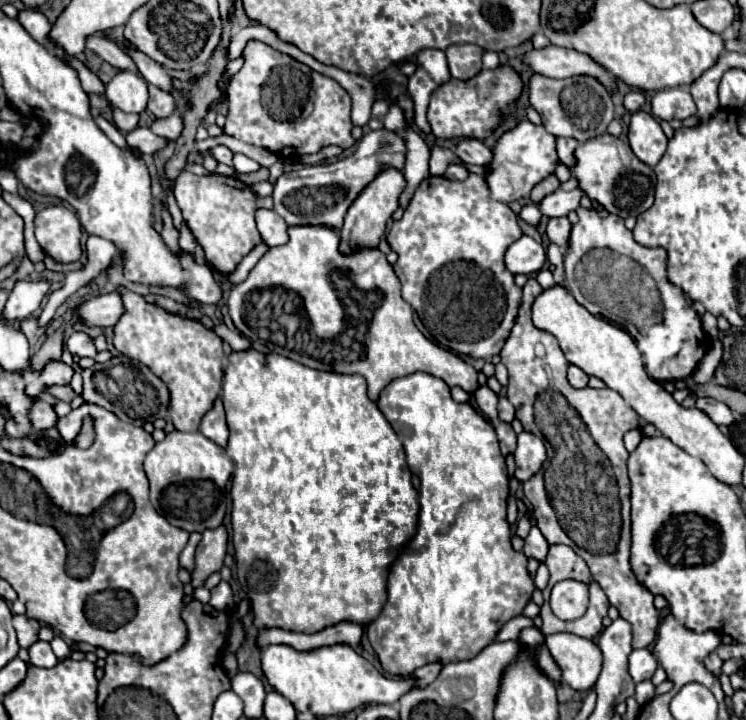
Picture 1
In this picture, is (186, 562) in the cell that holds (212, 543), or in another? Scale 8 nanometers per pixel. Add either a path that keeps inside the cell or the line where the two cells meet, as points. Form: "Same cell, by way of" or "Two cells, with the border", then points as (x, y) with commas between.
Two cells, with the border (190, 571), (194, 568), (196, 549), (199, 545), (199, 542), (202, 540), (202, 533)

